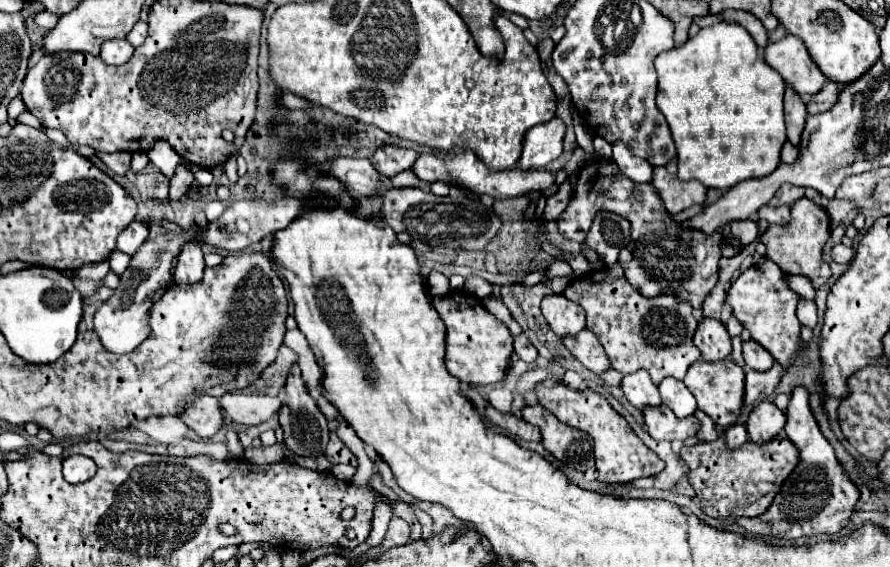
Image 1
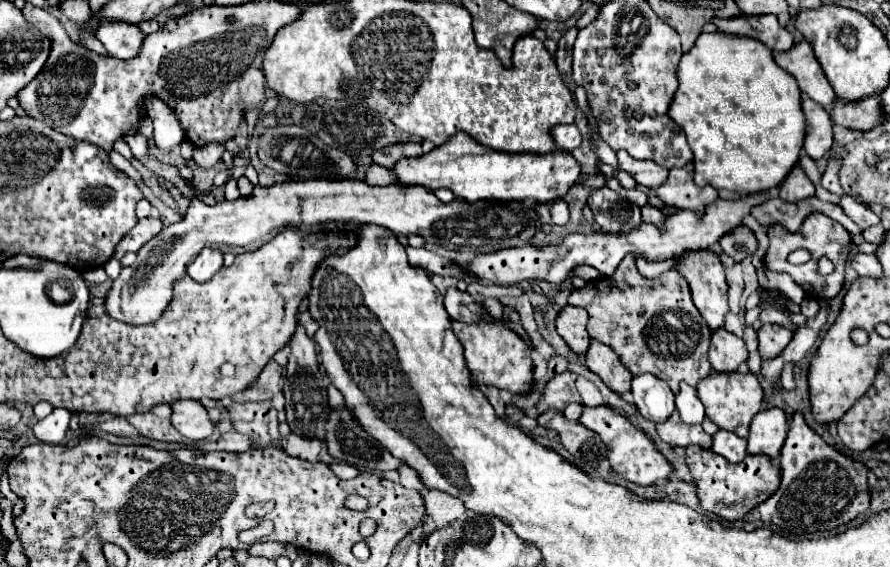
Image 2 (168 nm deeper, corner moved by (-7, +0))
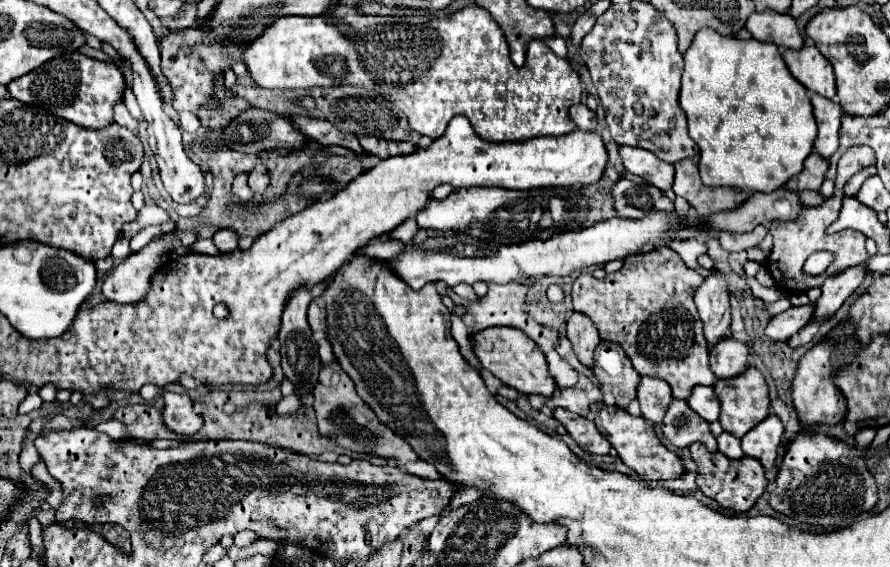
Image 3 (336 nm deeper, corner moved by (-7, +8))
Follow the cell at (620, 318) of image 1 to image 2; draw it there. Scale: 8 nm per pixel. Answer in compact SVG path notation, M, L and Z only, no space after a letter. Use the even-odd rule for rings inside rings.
M626 257L612 277L602 277L582 289L574 289L568 305L588 311L590 337L612 347L632 375L652 373L678 393L680 381L698 385L700 379L712 373L708 363L712 331L692 303L688 281L676 269L646 279L638 273L636 261Z

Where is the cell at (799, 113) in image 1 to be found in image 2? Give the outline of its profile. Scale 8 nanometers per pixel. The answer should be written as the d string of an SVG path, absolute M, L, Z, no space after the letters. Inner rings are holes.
M804 97L804 101L802 101L802 111L808 121L804 151L814 161L820 161L822 157L826 157L826 153L834 145L832 119L828 117L828 111L822 105L816 105L816 101L812 101L808 97Z

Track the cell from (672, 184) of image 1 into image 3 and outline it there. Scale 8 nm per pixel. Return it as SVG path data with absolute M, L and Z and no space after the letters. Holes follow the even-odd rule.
M688 157L676 163L672 191L678 197L684 197L700 217L710 217L712 213L732 209L744 203L744 199L748 197L748 193L736 189L706 187L698 175L698 157Z

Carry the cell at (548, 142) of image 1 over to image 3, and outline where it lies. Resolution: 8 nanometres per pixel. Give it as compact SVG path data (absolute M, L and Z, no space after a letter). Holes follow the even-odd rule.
M574 105L570 109L570 119L576 123L576 129L594 131L596 129L596 115L586 105Z

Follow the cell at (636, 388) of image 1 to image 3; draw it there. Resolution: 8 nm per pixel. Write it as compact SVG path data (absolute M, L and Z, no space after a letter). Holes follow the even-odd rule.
M642 377L638 383L638 401L642 417L650 423L660 423L666 415L668 403L672 399L672 389L666 381L658 377Z

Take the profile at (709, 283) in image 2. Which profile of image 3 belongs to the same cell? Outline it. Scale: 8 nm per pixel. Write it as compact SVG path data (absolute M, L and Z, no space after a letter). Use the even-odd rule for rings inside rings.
M714 269L708 277L704 277L702 285L694 291L694 303L704 323L708 345L726 337L730 327L730 293L722 271Z

